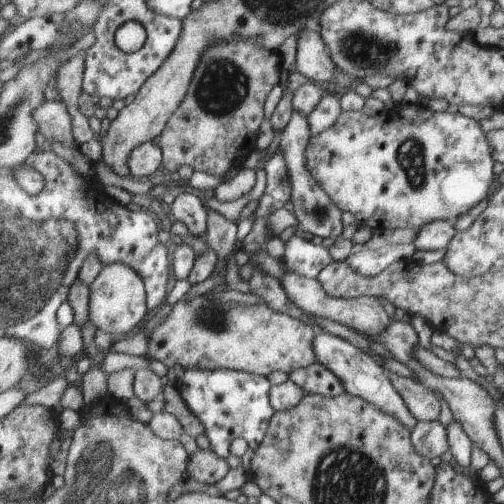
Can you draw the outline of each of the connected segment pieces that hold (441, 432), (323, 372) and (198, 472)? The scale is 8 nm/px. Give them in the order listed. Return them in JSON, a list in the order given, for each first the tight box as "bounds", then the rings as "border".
[{"bounds":[410,421,448,460],"border":[[[417,421],[410,431],[410,441],[423,458],[438,460],[448,449],[446,430],[439,422]]]},{"bounds":[289,363,346,397],"border":[[[323,363],[293,371],[289,378],[297,383],[306,394],[322,394],[336,397],[346,392],[342,380]]]},{"bounds":[187,450,229,487],"border":[[[199,450],[190,457],[187,476],[212,487],[221,482],[229,470],[229,464],[217,453]]]}]

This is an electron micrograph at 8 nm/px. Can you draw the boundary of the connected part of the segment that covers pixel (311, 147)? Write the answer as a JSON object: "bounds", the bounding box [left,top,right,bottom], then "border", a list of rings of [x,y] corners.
{"bounds":[306,103,493,230],"border":[[[410,103],[401,104],[401,106],[383,109],[374,116],[367,116],[361,111],[344,112],[336,123],[310,138],[306,150],[306,167],[309,173],[313,175],[313,179],[317,181],[321,188],[328,194],[328,197],[343,212],[351,212],[355,217],[357,226],[379,228],[379,230],[390,229],[418,229],[420,226],[426,225],[431,221],[450,221],[452,222],[463,212],[468,212],[469,208],[475,206],[475,202],[479,202],[481,198],[485,198],[489,182],[493,180],[493,172],[491,172],[491,156],[489,156],[489,147],[486,141],[485,133],[479,123],[470,118],[470,115],[463,110],[457,113],[447,111],[433,112],[420,104]]]}

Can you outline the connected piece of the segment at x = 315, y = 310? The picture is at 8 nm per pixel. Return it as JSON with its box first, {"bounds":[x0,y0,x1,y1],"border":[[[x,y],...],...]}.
{"bounds":[279,258,392,337],"border":[[[283,258],[279,261],[282,263],[284,273],[282,285],[285,287],[289,298],[308,315],[313,315],[317,319],[329,319],[337,321],[342,325],[348,326],[352,330],[362,333],[367,337],[377,337],[383,332],[392,322],[385,310],[379,304],[377,299],[370,296],[345,298],[330,295],[319,282],[319,279],[312,279],[309,277],[302,277],[301,275],[291,273],[286,266]]]}

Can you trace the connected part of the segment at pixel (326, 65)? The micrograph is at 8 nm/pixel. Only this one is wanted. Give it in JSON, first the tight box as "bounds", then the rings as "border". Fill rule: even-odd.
{"bounds":[294,29,338,83],"border":[[[303,29],[298,35],[294,69],[315,82],[327,83],[338,68],[328,52],[320,31]]]}

